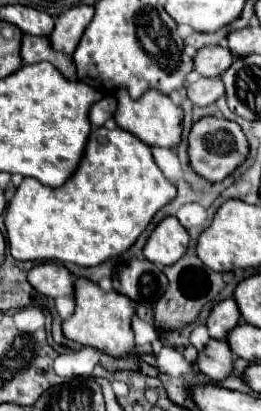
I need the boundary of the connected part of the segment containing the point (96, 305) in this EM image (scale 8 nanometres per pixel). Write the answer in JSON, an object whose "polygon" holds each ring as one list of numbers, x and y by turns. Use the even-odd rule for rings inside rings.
{"polygon":[[82,278,76,282,74,300,76,300,76,310,72,318,62,322,62,332,68,340,74,340,82,346,92,346,114,358,124,358,134,352,136,340,134,340,134,330,132,330,132,316,136,310,130,298,118,292,104,292,98,284]]}

